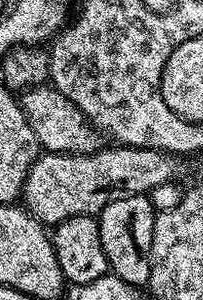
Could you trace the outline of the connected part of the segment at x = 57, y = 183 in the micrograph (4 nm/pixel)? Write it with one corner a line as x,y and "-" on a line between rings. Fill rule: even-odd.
112,144
112,147
95,150
92,154
50,154
41,153
36,163
24,181
22,195
23,205
29,214
43,222
45,227
55,228
62,220
70,220
70,216
83,214
99,215
116,198
125,198
135,194
147,195
158,184
166,184
177,177
180,166
177,155
168,154
165,150
151,150
141,146
121,146

